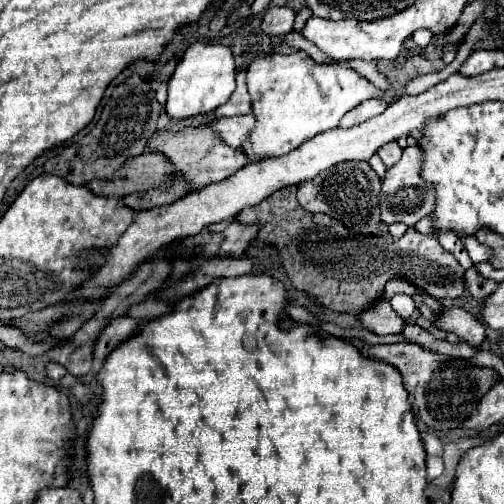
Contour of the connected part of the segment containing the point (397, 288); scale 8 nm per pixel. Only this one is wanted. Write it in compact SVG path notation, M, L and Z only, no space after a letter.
M396 278L396 280L390 280L390 284L386 284L386 288L384 288L384 292L382 292L380 298L390 300L394 294L408 294L408 296L412 296L414 292L416 292L416 288L412 288L408 282Z

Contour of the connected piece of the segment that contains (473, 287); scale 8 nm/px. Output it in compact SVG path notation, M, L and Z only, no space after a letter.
M472 266L466 272L466 284L468 284L468 292L478 301L483 301L498 287L498 283L494 280L484 278L476 266Z

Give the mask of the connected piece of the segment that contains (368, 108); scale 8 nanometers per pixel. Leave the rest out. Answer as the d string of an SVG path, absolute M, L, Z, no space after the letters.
M376 98L376 100L366 100L366 102L362 102L360 106L352 108L350 112L346 112L346 114L342 116L342 120L340 120L338 126L342 126L342 128L358 126L358 124L370 120L372 116L378 116L380 112L384 112L386 106L388 106L388 104L386 104L384 100L378 100L378 98Z

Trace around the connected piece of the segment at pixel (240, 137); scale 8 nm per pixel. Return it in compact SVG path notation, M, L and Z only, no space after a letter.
M246 114L246 116L232 116L232 118L216 116L206 126L212 128L216 132L216 136L224 144L228 144L232 148L240 148L242 142L244 142L244 136L248 136L248 130L254 126L254 118L250 114Z

